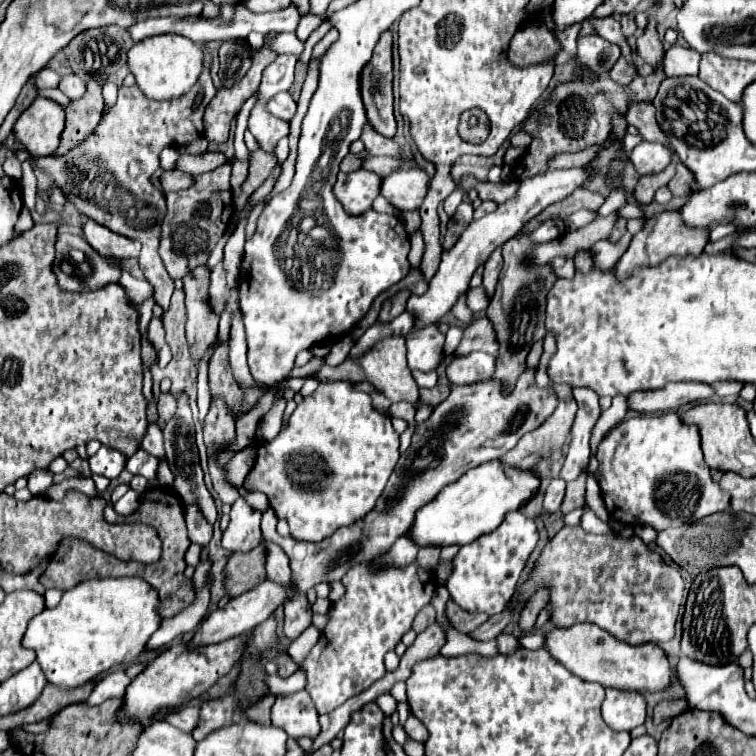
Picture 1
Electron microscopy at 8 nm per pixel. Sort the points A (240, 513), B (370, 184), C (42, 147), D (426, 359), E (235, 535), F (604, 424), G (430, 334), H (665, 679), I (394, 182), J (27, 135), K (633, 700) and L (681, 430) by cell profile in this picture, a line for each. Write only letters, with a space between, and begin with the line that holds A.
A E
B
C J
D G
F
H
I
K
L

